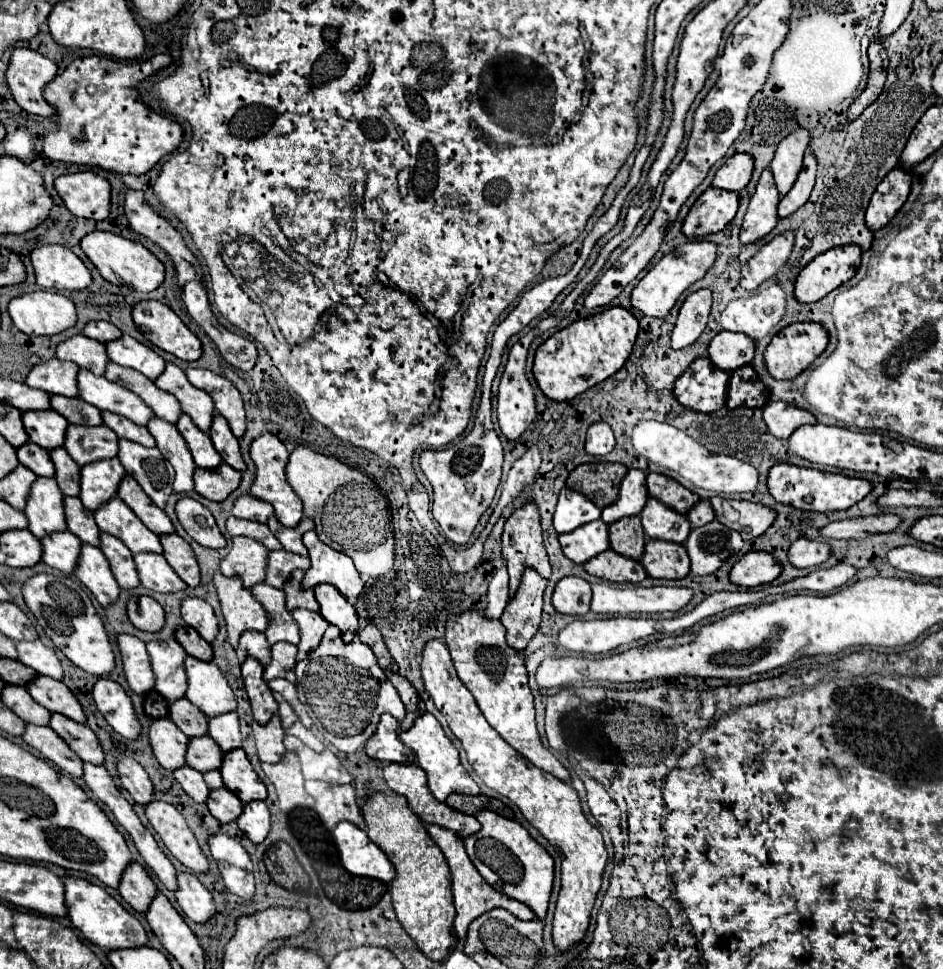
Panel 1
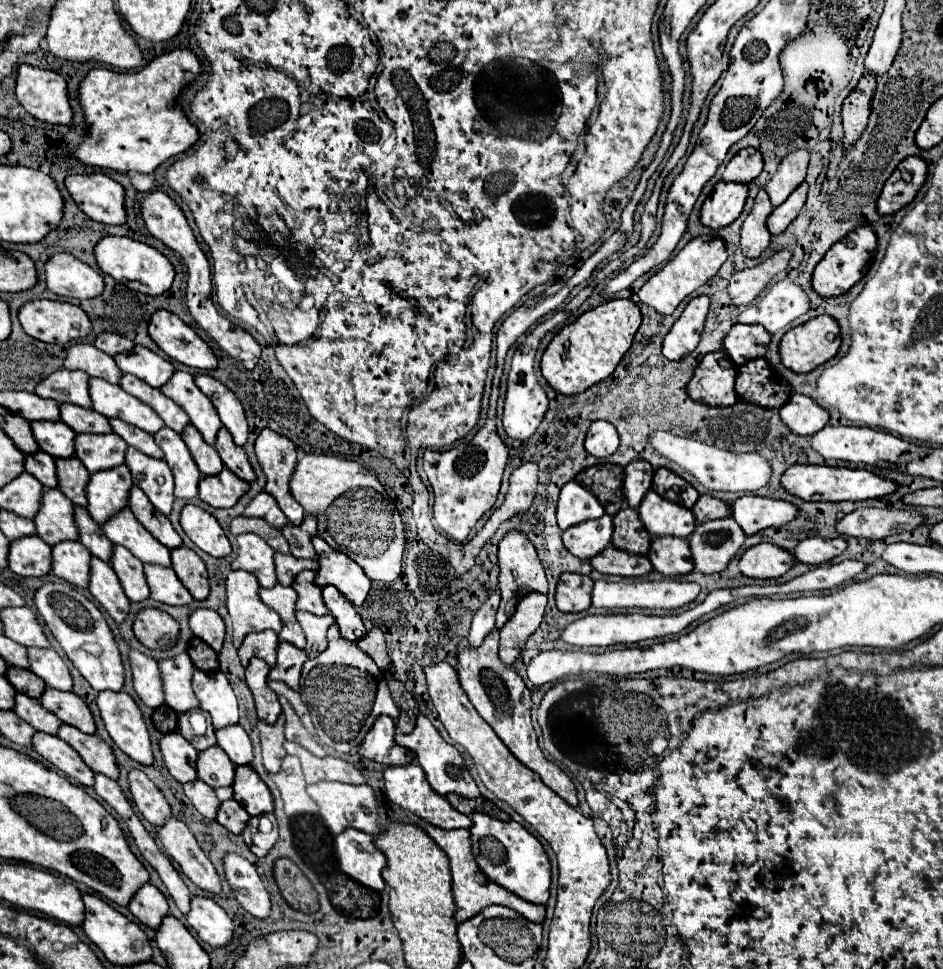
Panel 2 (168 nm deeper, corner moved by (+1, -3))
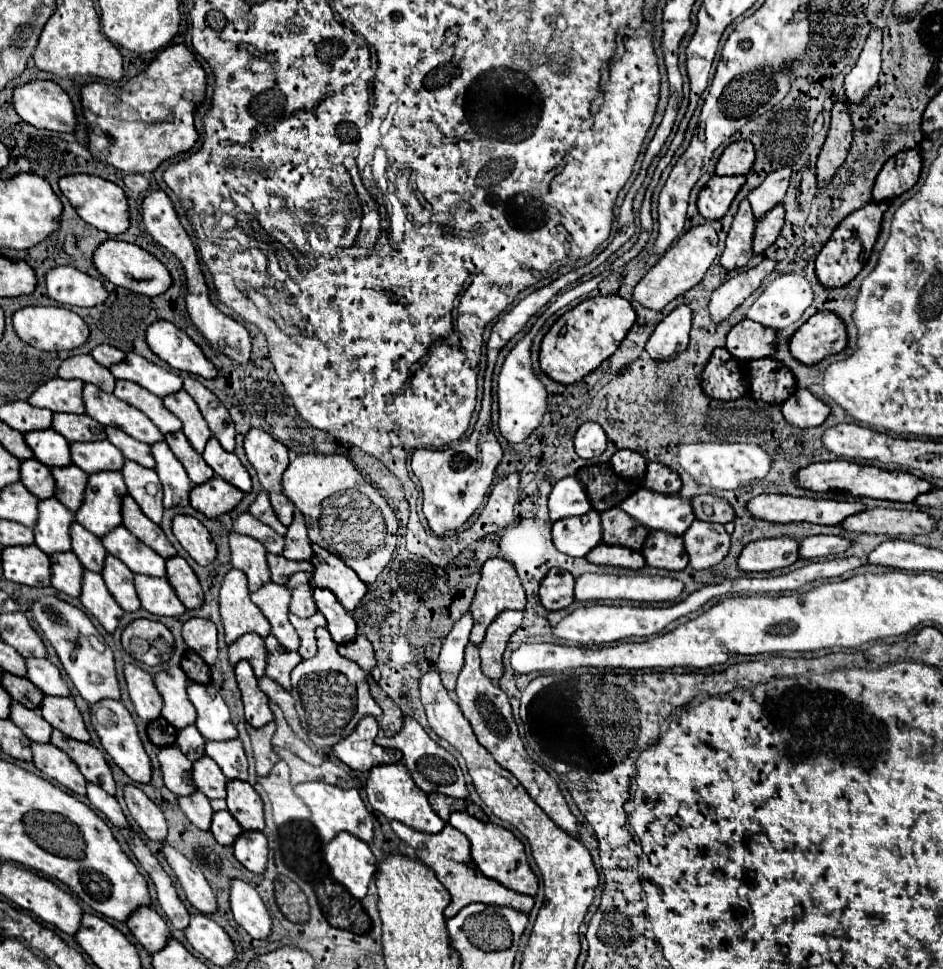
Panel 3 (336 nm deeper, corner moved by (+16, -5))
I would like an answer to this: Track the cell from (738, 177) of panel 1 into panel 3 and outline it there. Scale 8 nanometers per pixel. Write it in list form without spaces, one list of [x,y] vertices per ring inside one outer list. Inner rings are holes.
[[[750,142],[730,144],[716,166],[718,176],[744,176],[754,164],[754,146]]]

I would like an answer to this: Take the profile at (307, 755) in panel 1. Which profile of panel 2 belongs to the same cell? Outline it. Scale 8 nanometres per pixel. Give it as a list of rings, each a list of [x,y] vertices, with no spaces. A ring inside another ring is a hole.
[[[285,742],[287,754],[295,754],[303,764],[303,774],[307,784],[315,784],[321,780],[335,780],[335,782],[347,782],[347,784],[363,784],[363,774],[349,762],[333,756],[317,758],[305,748],[301,748],[295,742]]]

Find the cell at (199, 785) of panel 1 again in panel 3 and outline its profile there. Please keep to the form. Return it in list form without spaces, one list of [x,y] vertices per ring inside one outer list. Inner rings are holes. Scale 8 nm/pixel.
[[[192,792],[188,796],[180,796],[178,804],[194,826],[198,826],[200,830],[210,830],[214,810],[210,808],[210,800],[202,792]]]

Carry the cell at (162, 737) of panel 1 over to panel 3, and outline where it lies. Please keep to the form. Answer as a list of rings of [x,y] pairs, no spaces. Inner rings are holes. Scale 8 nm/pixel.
[[[162,746],[158,752],[158,762],[164,786],[170,792],[176,792],[176,796],[184,796],[196,790],[192,782],[192,762],[180,752],[178,746]]]

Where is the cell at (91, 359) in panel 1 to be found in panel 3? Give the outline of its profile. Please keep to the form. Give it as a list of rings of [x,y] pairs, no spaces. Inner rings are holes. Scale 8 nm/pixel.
[[[78,354],[78,356],[66,358],[60,364],[58,376],[66,378],[66,380],[78,378],[82,382],[96,384],[104,392],[112,392],[114,390],[114,382],[116,382],[116,378],[112,378],[112,372],[104,370],[104,366],[100,366],[90,354]]]

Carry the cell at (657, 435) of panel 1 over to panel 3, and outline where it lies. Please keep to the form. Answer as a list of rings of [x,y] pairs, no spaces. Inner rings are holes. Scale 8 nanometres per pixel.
[[[686,444],[678,450],[680,466],[702,486],[718,490],[736,490],[762,480],[770,470],[770,456],[756,444]]]

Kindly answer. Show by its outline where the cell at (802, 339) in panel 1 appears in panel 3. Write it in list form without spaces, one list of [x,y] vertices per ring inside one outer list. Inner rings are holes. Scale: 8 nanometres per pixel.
[[[818,312],[808,318],[790,338],[790,354],[806,366],[818,364],[830,354],[838,354],[846,346],[846,328],[832,312]]]

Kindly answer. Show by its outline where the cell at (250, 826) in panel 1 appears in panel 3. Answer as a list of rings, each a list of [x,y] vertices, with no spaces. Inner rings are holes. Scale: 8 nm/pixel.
[[[244,830],[240,838],[236,838],[234,842],[234,856],[248,870],[262,874],[266,868],[266,856],[268,856],[266,836],[258,830]]]

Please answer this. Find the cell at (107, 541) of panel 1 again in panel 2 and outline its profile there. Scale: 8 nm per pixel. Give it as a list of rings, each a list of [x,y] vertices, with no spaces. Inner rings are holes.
[[[123,546],[113,548],[111,566],[113,566],[115,574],[119,576],[121,586],[131,602],[141,602],[141,600],[149,598],[149,586],[147,586],[147,580],[143,574],[143,562],[135,560],[135,556],[131,556],[131,552],[127,552],[127,548],[123,548]]]

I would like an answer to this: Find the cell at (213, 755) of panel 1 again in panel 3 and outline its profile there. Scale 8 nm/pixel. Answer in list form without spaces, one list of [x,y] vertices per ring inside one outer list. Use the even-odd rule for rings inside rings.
[[[198,758],[192,768],[192,778],[196,790],[204,792],[208,798],[226,798],[226,778],[212,758]]]

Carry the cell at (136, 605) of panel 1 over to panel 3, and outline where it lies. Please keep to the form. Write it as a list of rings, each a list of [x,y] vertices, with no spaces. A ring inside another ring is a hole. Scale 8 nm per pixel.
[[[138,618],[124,628],[122,648],[136,660],[156,666],[170,660],[174,652],[174,638],[162,622]]]

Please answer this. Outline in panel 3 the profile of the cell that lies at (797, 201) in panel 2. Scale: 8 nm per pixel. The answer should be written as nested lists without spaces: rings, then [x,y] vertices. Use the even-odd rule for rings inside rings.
[[[774,206],[774,210],[770,210],[764,218],[760,218],[756,222],[754,228],[754,254],[764,252],[770,244],[776,242],[780,230],[784,226],[784,206]]]

